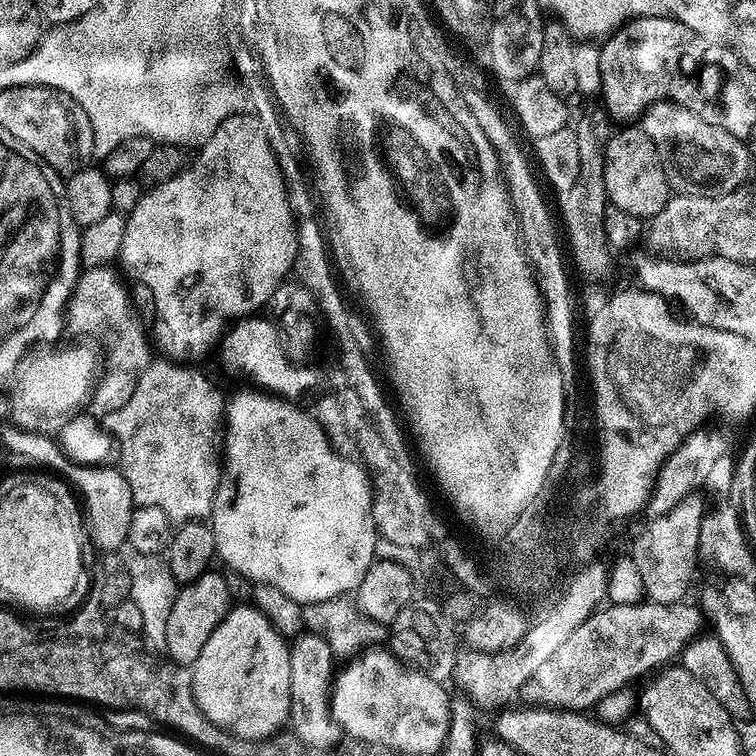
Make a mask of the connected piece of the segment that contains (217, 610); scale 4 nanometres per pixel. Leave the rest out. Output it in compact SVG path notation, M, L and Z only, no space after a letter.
M209 570L200 575L194 582L183 585L177 591L171 607L170 618L166 620L166 644L163 651L167 659L174 664L190 666L202 654L202 648L210 639L210 634L218 630L220 623L228 617L233 603L230 590L226 590L223 575L216 570Z

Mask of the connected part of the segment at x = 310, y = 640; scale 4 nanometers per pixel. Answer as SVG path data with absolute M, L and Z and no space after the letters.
M301 634L290 644L290 690L292 691L292 714L290 728L296 731L295 739L308 746L308 748L333 748L342 740L341 726L332 717L332 701L330 693L333 690L334 657L330 646L325 640L315 634Z

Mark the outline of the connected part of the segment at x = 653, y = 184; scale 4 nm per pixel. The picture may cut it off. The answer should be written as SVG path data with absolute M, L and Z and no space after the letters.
M624 126L604 144L604 185L609 204L641 218L651 218L666 207L670 199L668 179L654 142L643 127Z

